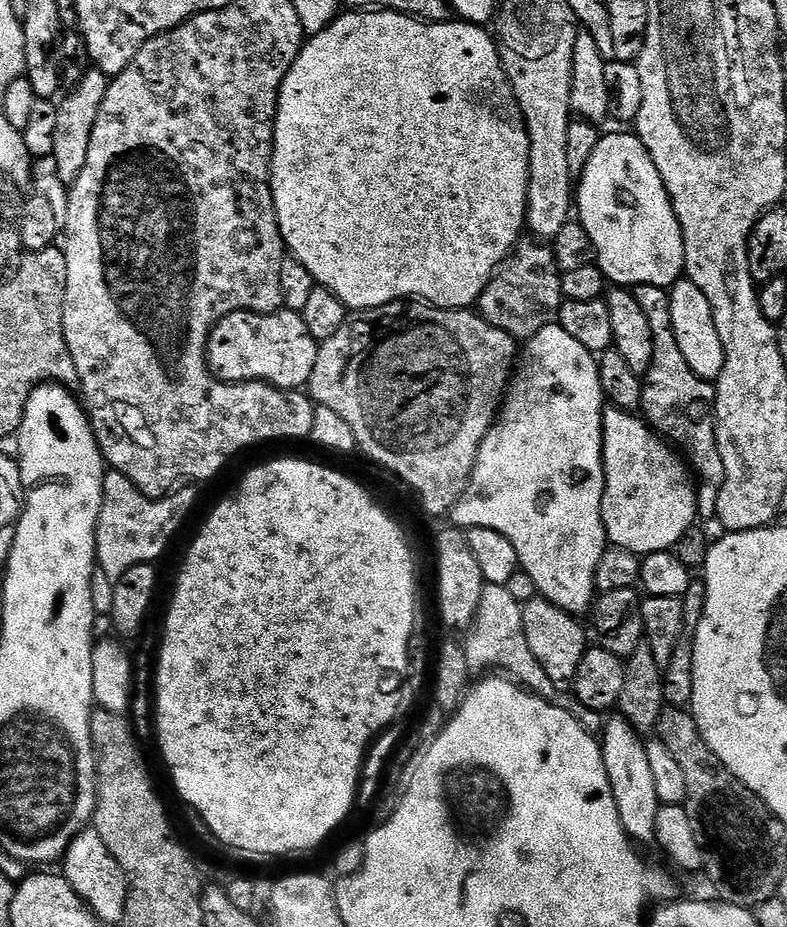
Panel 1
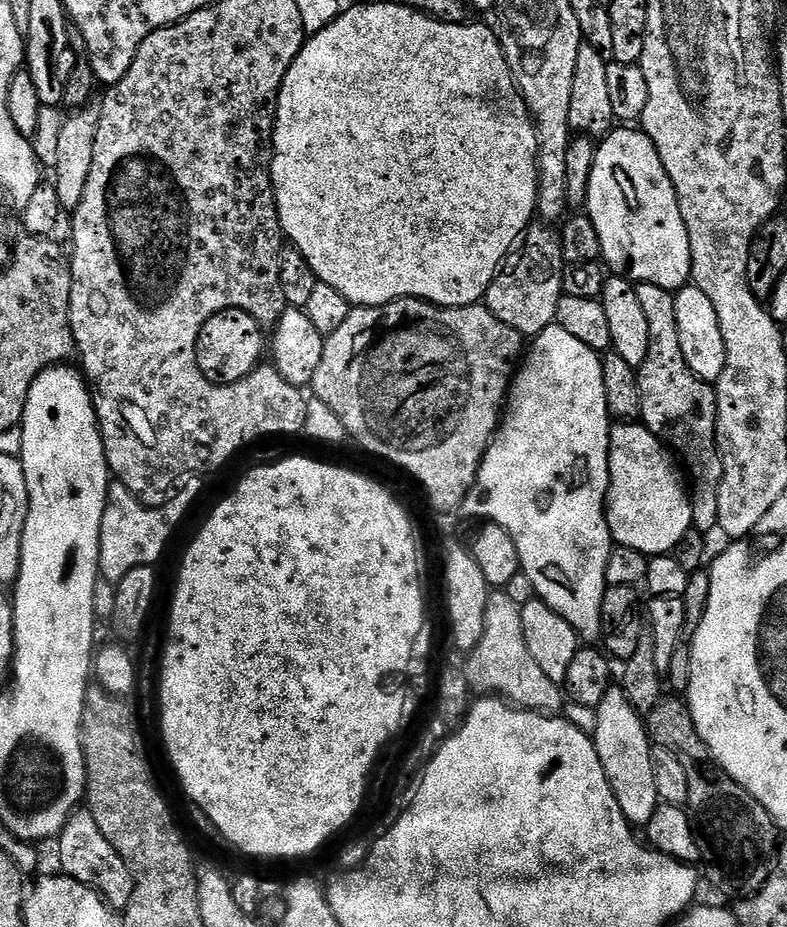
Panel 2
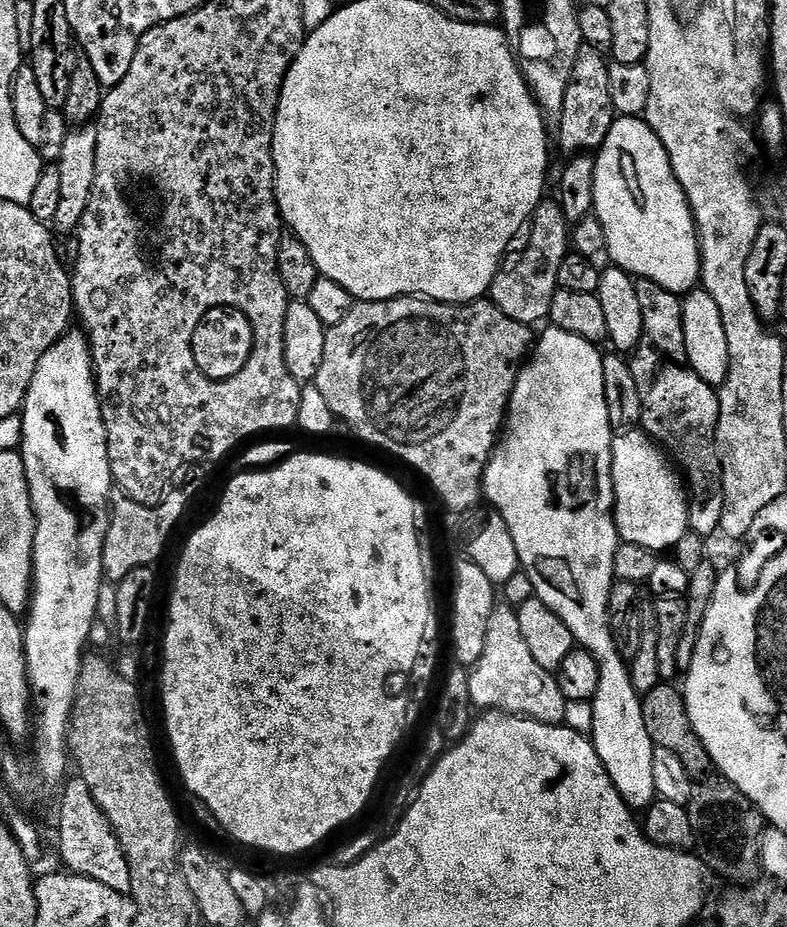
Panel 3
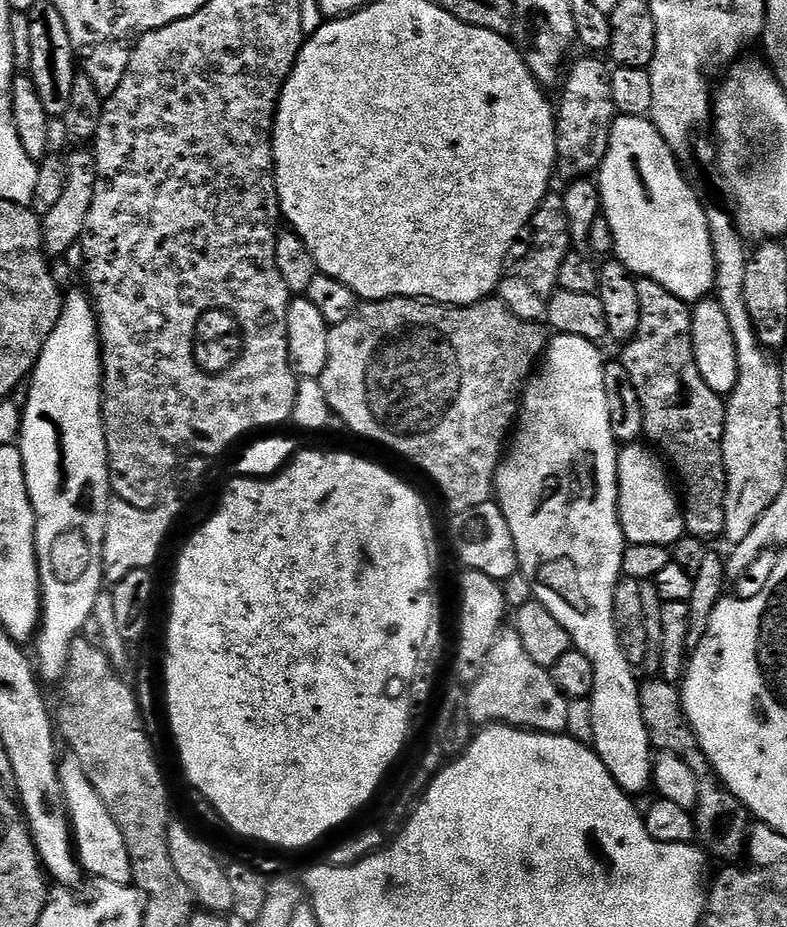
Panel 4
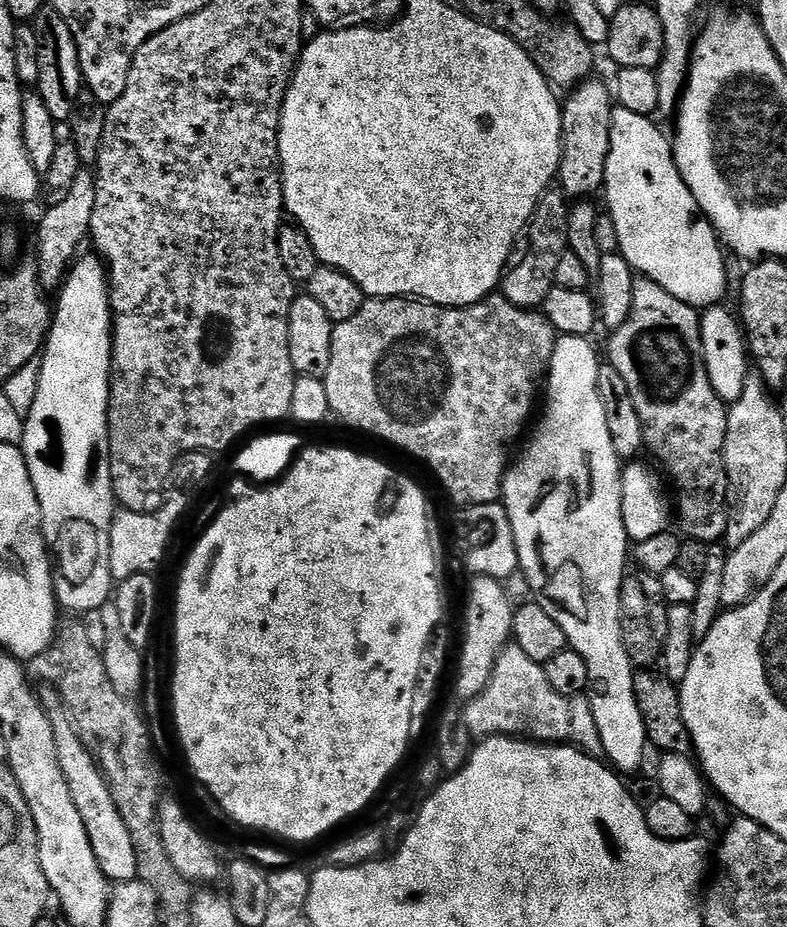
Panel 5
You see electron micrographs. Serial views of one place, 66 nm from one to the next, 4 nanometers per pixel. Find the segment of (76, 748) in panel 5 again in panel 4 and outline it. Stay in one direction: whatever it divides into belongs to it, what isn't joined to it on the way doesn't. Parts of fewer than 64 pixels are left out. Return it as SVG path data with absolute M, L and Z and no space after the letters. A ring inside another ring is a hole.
M65 755L62 760L62 779L64 781L64 797L68 811L68 823L72 825L72 843L76 849L76 859L81 869L88 872L96 880L132 884L132 863L126 846L126 838L122 838L122 830L118 830L118 822L114 822L114 814L106 810L106 802L98 798L98 790L86 778L86 770L74 755Z

